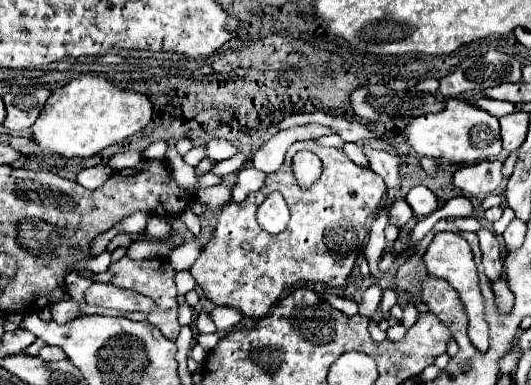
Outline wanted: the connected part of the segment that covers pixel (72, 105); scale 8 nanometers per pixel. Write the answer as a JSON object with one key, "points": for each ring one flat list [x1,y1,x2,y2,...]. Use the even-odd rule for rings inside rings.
{"points":[[83,75,55,89,45,101,39,119,31,125,31,135,41,149,49,153,73,157,93,157,109,145,141,131,153,115,151,101,133,91,121,91,113,83,97,75]]}

